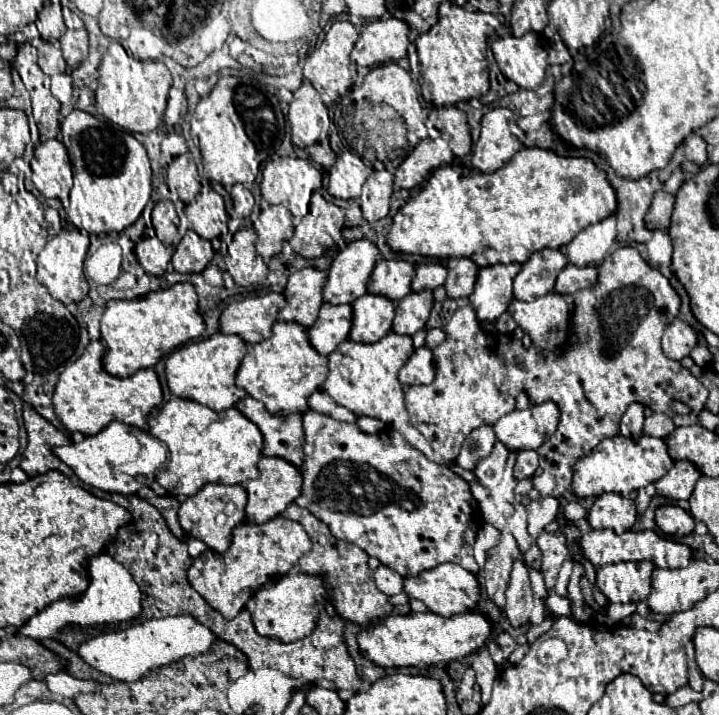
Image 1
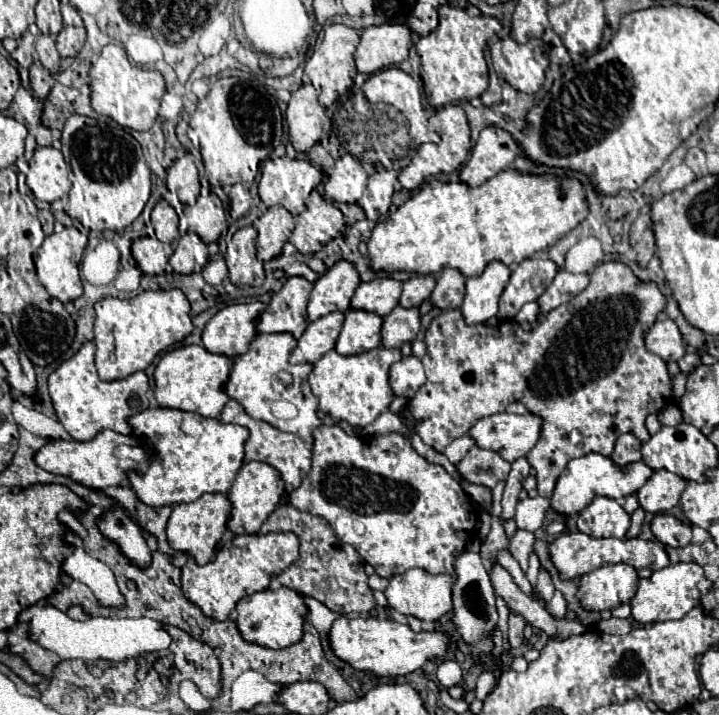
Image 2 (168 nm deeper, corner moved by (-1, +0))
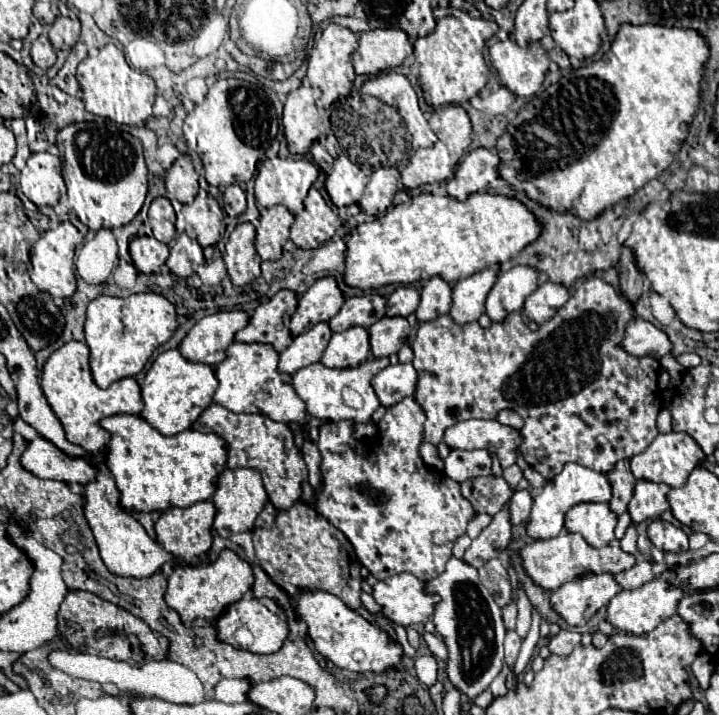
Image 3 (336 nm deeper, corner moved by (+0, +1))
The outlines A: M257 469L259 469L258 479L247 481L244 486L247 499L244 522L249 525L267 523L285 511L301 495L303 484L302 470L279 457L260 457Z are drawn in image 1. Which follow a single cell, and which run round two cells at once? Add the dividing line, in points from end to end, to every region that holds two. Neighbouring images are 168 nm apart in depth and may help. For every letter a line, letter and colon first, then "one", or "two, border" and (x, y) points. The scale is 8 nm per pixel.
A: one

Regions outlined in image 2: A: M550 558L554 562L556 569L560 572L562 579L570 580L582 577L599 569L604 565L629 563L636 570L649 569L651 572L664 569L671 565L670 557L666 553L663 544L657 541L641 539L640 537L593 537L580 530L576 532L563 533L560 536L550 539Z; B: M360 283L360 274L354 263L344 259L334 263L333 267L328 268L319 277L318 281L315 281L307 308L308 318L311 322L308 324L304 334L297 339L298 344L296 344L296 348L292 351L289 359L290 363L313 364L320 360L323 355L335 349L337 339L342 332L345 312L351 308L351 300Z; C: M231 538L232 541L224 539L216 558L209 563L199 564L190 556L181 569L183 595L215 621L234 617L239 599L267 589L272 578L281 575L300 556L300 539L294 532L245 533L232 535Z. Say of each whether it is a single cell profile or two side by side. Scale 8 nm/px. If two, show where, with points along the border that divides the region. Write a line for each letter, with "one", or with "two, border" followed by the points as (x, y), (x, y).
A: one
B: two, border (344, 312), (336, 309), (319, 316), (311, 322)
C: one

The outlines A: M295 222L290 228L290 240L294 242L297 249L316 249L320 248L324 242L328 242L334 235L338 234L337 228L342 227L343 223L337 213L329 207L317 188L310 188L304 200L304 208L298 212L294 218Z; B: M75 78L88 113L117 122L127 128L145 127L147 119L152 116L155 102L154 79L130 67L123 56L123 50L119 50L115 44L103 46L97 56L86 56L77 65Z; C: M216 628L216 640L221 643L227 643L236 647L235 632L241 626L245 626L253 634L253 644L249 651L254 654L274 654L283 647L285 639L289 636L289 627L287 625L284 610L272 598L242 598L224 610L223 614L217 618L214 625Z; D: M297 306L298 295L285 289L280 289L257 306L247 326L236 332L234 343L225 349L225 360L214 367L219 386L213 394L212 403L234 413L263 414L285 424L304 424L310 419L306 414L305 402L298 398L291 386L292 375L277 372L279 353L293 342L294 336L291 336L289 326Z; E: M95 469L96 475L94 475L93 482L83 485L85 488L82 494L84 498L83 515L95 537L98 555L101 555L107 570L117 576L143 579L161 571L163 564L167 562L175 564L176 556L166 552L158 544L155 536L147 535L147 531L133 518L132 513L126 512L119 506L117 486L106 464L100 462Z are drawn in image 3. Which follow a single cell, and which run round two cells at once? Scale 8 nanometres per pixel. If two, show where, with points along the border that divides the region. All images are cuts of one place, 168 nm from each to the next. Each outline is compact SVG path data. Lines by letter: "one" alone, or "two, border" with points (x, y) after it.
A: one
B: one
C: one
D: two, border (234, 342), (265, 343), (269, 344), (278, 353)
E: one

